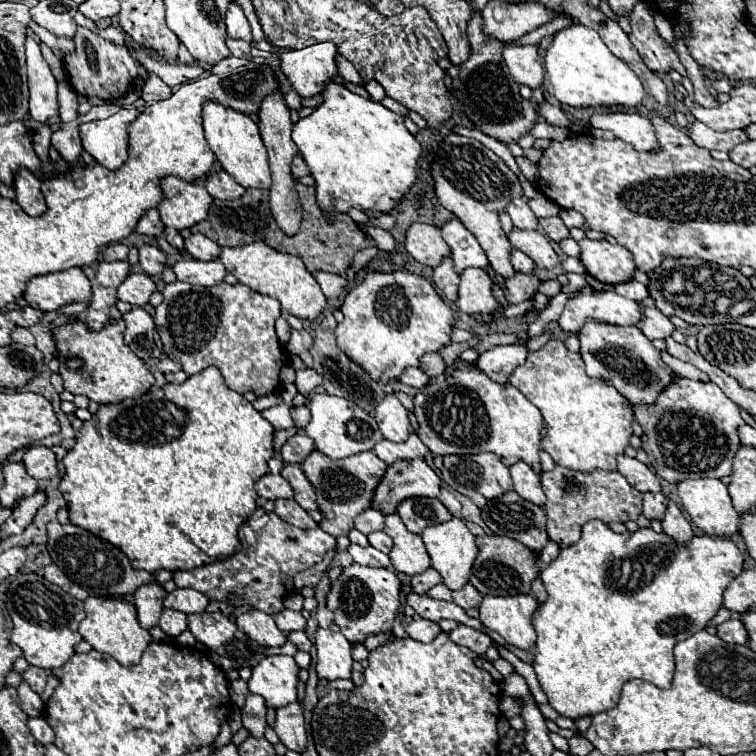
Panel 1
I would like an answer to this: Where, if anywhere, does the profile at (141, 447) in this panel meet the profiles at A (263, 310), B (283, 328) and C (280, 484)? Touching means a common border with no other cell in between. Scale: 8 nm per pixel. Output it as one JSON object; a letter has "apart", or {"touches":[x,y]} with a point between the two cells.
{"A":{"touches":[221,374]},"B":"apart","C":{"touches":[255,483]}}

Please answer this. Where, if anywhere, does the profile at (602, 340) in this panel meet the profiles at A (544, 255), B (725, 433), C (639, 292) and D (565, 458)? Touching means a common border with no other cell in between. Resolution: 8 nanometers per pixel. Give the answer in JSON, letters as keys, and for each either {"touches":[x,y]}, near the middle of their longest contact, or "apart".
{"A":"apart","B":{"touches":[656,396]},"C":"apart","D":{"touches":[604,381]}}

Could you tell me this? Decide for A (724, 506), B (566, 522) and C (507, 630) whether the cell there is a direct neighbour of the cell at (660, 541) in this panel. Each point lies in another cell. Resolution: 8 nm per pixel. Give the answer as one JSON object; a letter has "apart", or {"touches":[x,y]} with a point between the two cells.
{"A":{"touches":[717,535]},"B":{"touches":[583,526]},"C":{"touches":[533,626]}}

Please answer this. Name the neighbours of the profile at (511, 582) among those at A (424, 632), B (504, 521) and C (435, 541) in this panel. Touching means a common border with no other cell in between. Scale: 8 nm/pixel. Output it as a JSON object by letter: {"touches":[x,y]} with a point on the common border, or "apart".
{"A":"apart","B":{"touches":[517,540]},"C":{"touches":[475,559]}}

